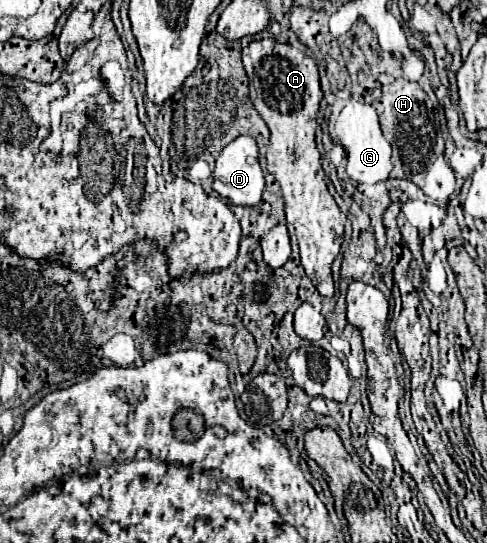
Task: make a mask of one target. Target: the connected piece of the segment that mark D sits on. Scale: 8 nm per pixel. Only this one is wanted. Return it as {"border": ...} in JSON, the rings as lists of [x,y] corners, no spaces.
{"border":[[[240,135],[222,149],[222,153],[216,159],[212,189],[228,201],[234,201],[234,205],[254,207],[260,203],[260,195],[264,191],[264,177],[258,163],[258,147],[250,135]]]}

